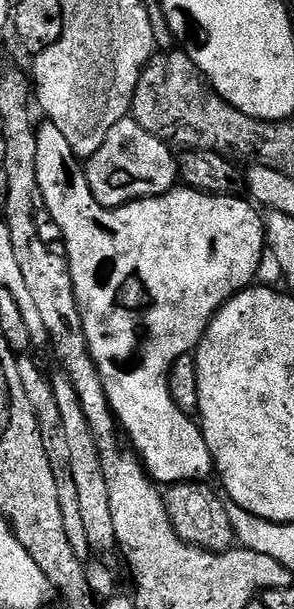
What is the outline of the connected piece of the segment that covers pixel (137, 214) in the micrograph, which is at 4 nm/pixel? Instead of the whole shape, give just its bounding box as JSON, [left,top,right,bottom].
[34,121,268,485]

